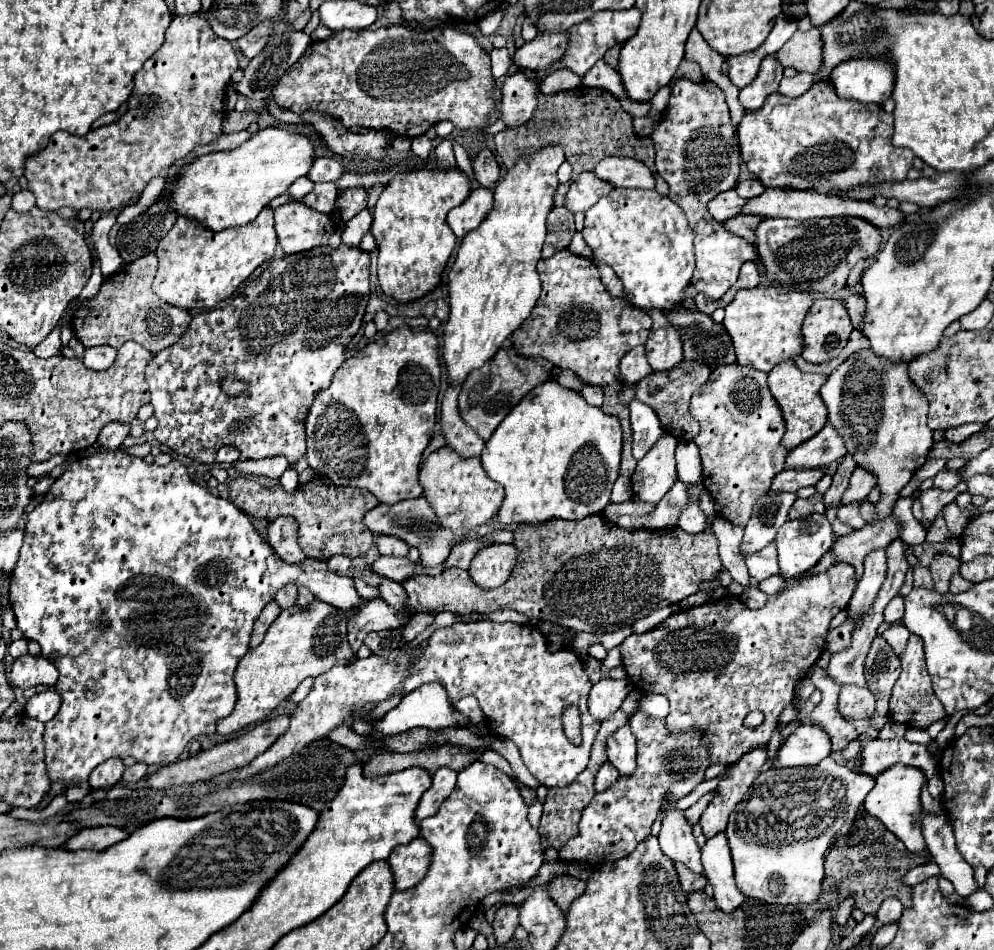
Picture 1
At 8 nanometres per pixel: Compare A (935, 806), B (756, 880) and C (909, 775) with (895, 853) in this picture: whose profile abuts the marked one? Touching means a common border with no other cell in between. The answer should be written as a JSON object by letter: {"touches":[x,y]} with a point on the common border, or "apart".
{"A":"apart","B":{"touches":[835,844]},"C":{"touches":[892,833]}}

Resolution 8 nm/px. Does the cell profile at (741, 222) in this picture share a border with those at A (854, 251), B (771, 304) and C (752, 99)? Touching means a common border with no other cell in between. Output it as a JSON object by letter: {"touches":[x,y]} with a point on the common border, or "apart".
{"A":{"touches":[755,230]},"B":"apart","C":"apart"}

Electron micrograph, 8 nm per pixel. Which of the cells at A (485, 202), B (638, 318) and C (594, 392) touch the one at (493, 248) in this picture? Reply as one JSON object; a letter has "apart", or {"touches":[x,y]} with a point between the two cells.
{"A":{"touches":[483,218]},"B":{"touches":[537,298]},"C":"apart"}

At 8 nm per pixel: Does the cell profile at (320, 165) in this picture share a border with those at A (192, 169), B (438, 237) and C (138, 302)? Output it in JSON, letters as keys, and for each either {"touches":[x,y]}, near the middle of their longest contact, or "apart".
{"A":{"touches":[310,167]},"B":"apart","C":"apart"}

